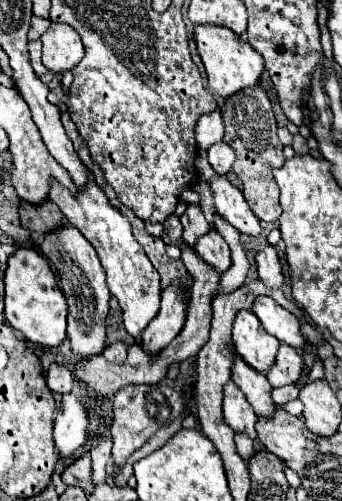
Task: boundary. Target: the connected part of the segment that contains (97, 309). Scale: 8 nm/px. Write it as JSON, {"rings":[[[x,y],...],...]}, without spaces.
{"rings":[[[73,225],[47,233],[45,241],[41,243],[41,253],[55,265],[61,275],[61,291],[65,293],[69,305],[67,337],[71,341],[73,357],[77,361],[83,361],[99,355],[105,349],[105,319],[109,313],[111,293],[105,285],[105,271],[99,263],[97,253]]]}

